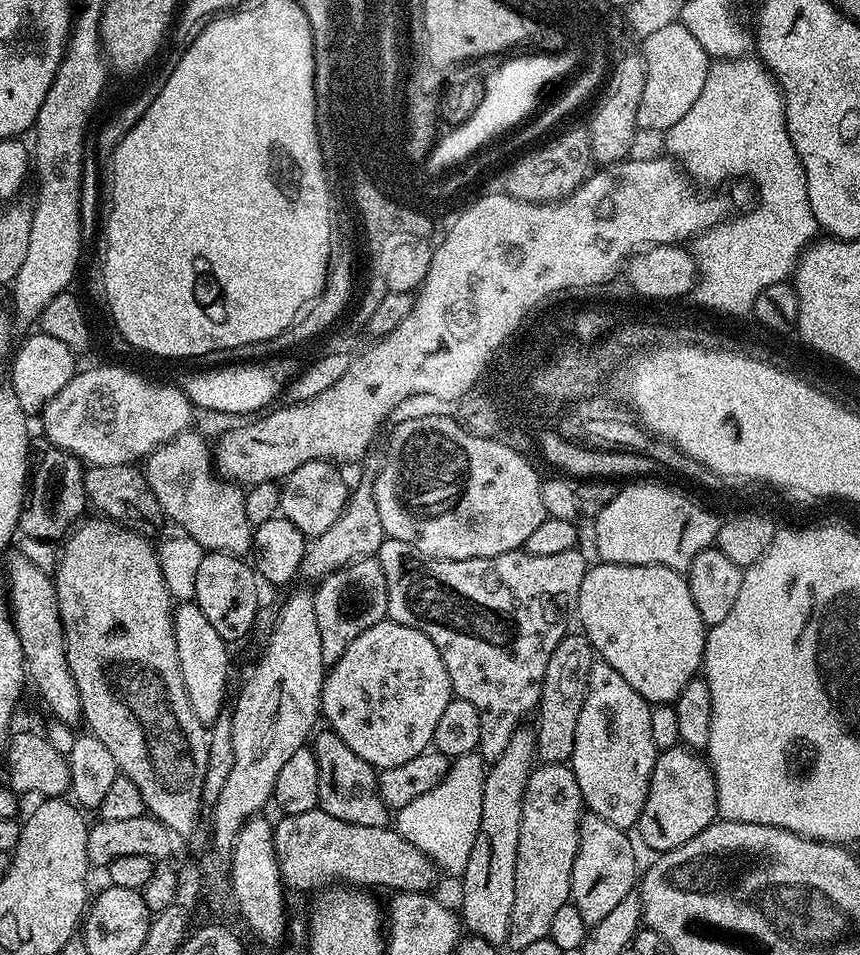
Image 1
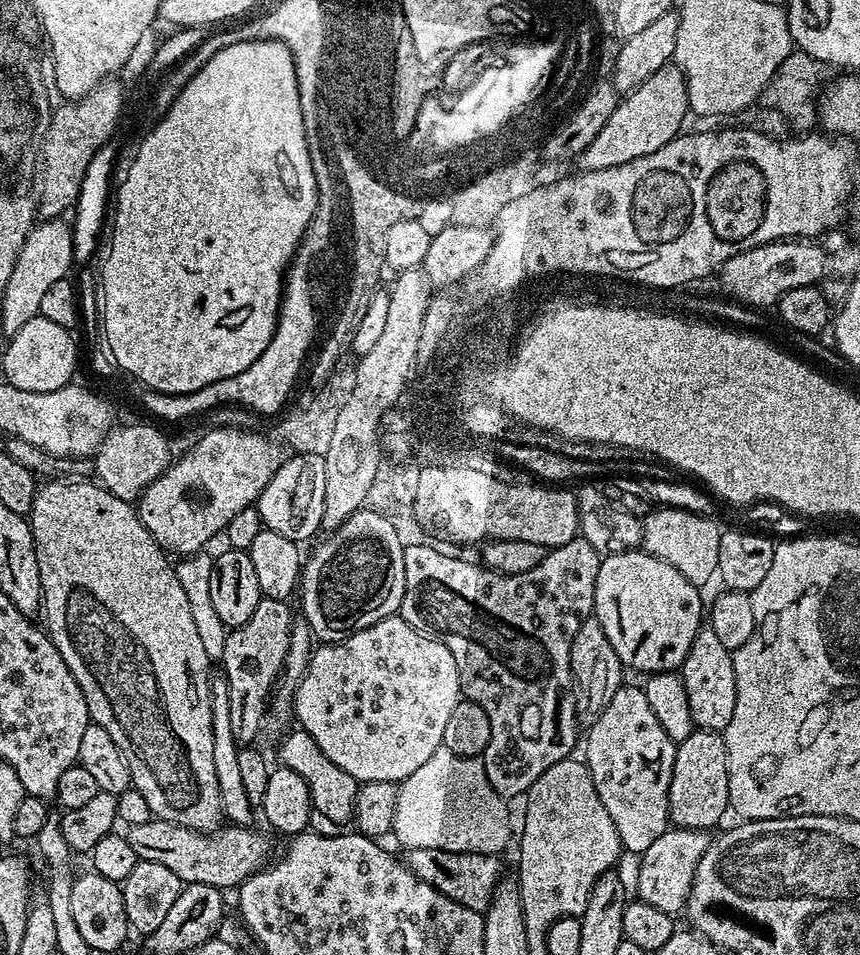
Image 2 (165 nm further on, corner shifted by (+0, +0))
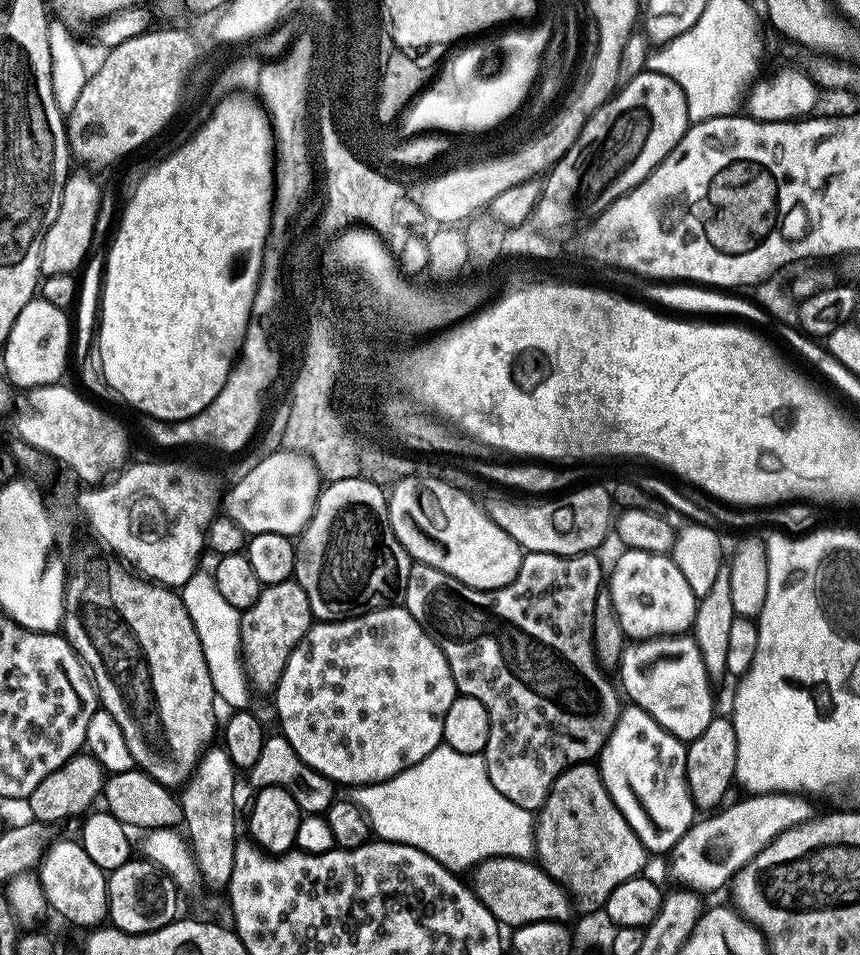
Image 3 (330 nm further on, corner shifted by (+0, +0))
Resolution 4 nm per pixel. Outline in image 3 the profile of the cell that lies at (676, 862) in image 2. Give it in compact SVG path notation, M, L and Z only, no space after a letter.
M773 794L770 796L743 797L737 804L721 807L709 820L697 819L696 823L678 838L673 846L668 872L679 887L697 894L716 892L727 885L739 868L744 868L772 841L786 830L813 819L813 801L804 794Z

